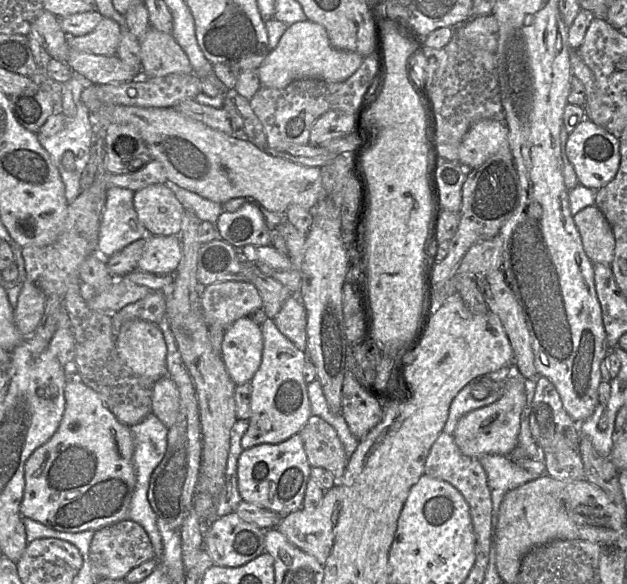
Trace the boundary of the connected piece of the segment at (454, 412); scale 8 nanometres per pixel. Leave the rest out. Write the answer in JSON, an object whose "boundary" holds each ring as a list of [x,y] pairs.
{"boundary":[[[474,383],[467,384],[453,399],[449,409],[449,416],[443,429],[445,433],[452,435],[460,418],[471,411],[495,403],[502,396],[502,390],[497,390],[492,391],[491,394],[483,400],[476,400],[471,394],[472,384]]]}

